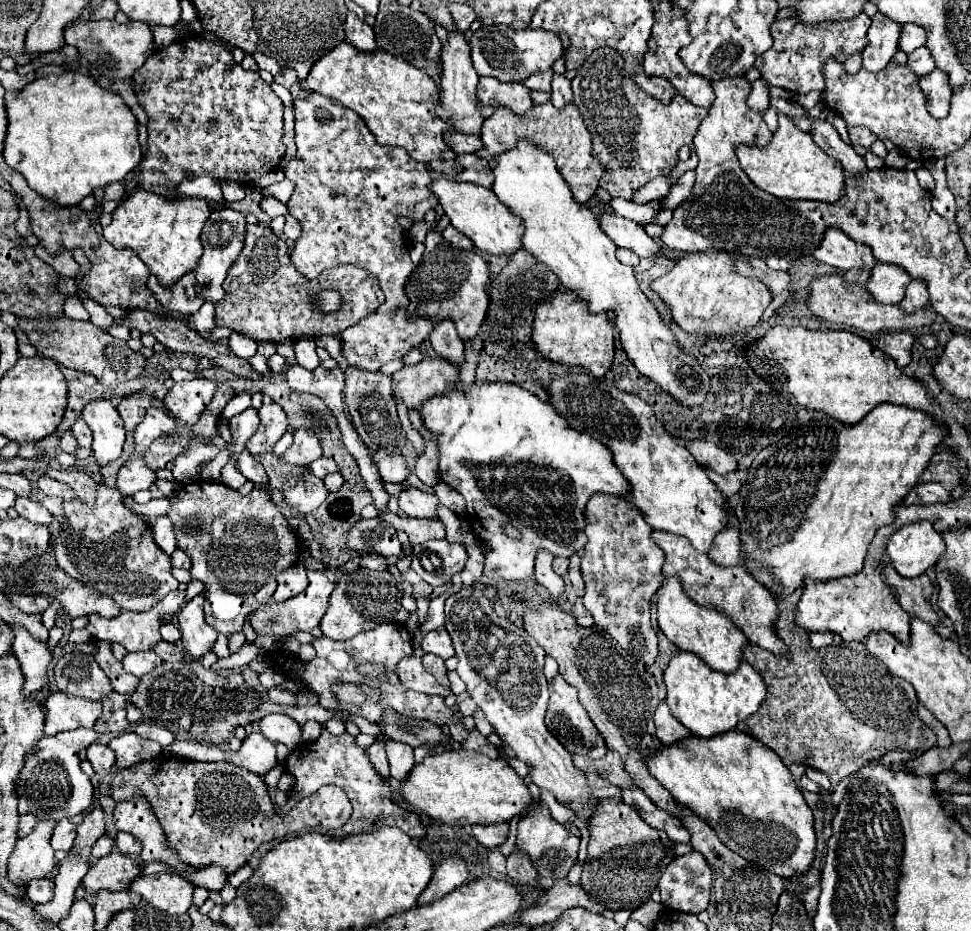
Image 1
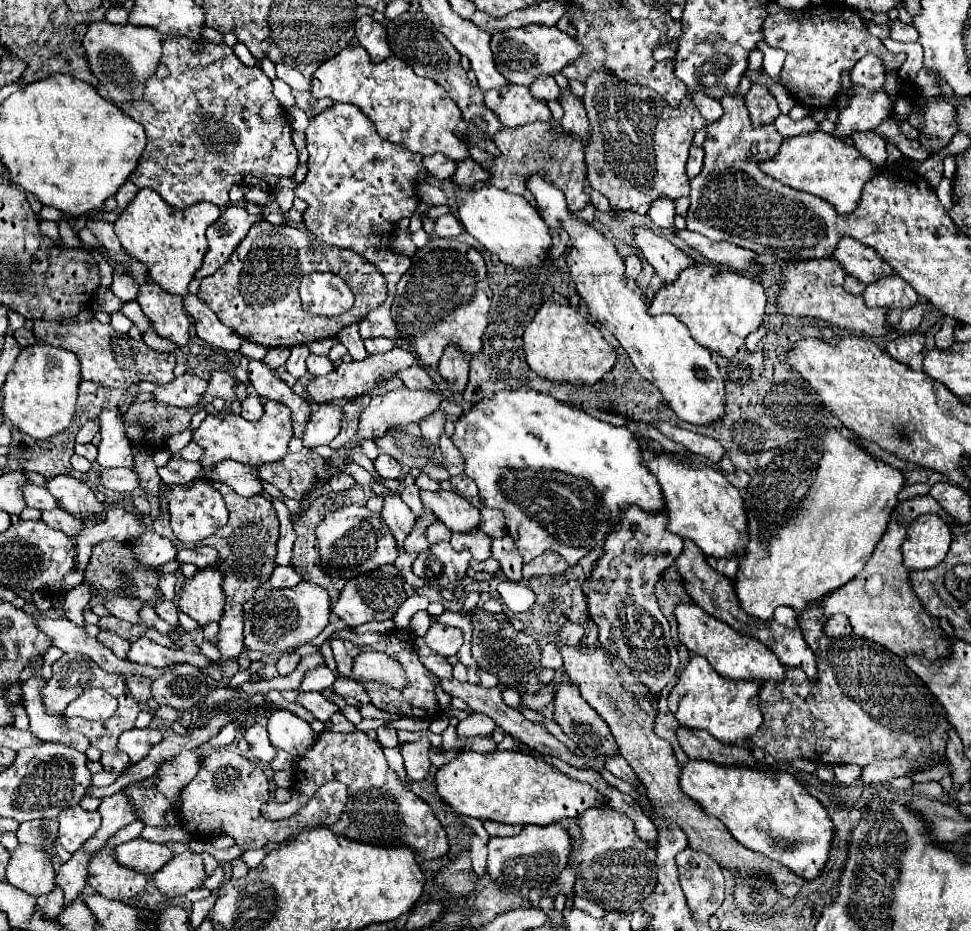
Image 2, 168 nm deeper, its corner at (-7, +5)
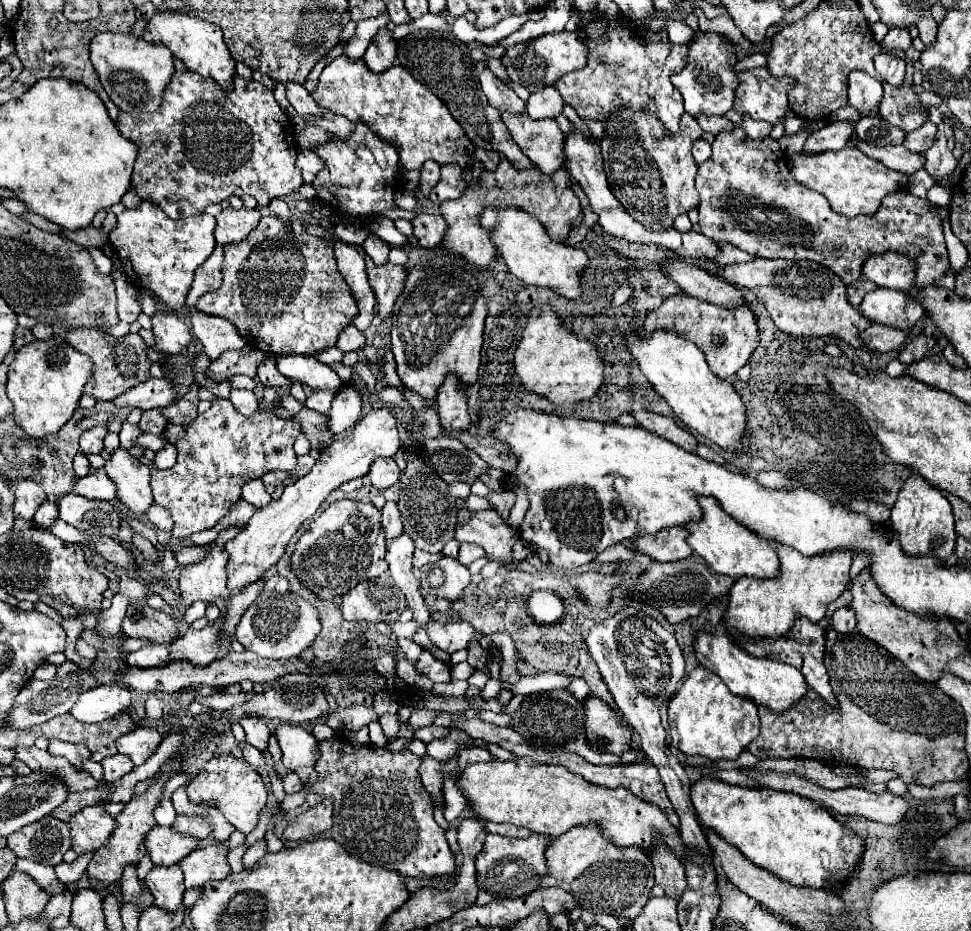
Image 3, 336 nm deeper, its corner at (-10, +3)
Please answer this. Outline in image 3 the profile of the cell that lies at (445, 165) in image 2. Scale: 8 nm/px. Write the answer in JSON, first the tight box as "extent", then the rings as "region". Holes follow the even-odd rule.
{"extent":[420,160,440,196],"region":[[[432,160],[424,162],[422,174],[420,174],[420,190],[428,196],[438,180],[440,180],[440,164],[432,162]]]}

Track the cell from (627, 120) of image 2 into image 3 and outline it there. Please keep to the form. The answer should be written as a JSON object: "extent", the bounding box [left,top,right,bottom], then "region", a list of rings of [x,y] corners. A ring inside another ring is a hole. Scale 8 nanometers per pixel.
{"extent":[600,108,704,230],"region":[[[620,108],[604,122],[604,138],[600,140],[604,172],[610,182],[612,194],[618,202],[650,230],[672,228],[672,220],[698,206],[694,176],[698,166],[690,154],[692,144],[704,134],[700,124],[690,114],[680,120],[680,130],[668,134],[664,124],[646,110]]]}

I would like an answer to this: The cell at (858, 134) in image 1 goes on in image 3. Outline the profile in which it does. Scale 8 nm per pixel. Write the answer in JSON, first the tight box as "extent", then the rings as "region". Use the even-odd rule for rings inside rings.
{"extent":[904,120,936,154],"region":[[[926,120],[918,130],[906,134],[904,146],[906,146],[908,150],[918,152],[918,154],[920,154],[920,152],[926,152],[926,150],[932,146],[932,142],[934,142],[934,134],[936,134],[936,126],[934,126],[930,120]]]}

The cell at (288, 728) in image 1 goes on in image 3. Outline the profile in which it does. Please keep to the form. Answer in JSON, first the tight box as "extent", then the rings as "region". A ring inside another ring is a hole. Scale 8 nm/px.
{"extent":[272,722,318,772],"region":[[[284,722],[278,724],[272,732],[282,748],[282,762],[290,772],[294,772],[298,766],[314,766],[318,762],[318,740],[306,728],[290,726]]]}

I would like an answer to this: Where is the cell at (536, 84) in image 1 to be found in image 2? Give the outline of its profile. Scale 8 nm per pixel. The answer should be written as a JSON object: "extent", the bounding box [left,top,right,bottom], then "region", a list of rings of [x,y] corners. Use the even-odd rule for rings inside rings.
{"extent":[531,76,561,102],"region":[[[541,76],[541,78],[537,78],[537,80],[533,82],[531,94],[533,94],[533,98],[539,100],[539,102],[549,102],[549,100],[559,100],[561,90],[559,90],[559,86],[555,84],[553,76]]]}

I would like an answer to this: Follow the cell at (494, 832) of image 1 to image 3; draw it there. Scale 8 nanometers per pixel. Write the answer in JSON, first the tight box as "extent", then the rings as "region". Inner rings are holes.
{"extent":[486,822,532,838],"region":[[[486,822],[486,832],[508,836],[508,838],[528,838],[532,834],[528,828],[518,828],[514,824],[494,824],[494,822]]]}

